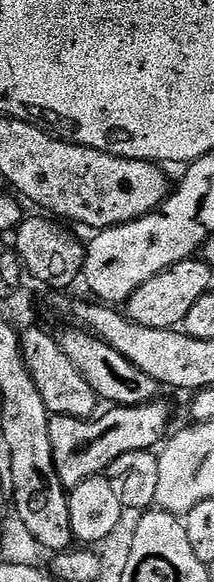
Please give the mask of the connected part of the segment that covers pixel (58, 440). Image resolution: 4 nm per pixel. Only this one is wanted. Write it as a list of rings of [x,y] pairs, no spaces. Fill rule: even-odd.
[[[158,397],[152,403],[140,403],[134,407],[114,406],[106,415],[101,413],[89,419],[76,419],[63,415],[52,416],[49,421],[51,453],[55,457],[55,469],[59,473],[59,481],[63,481],[67,489],[72,489],[83,481],[96,479],[102,473],[108,472],[112,462],[125,453],[131,453],[132,450],[147,451],[156,448],[166,438],[165,430],[169,427],[169,407],[163,399]]]

